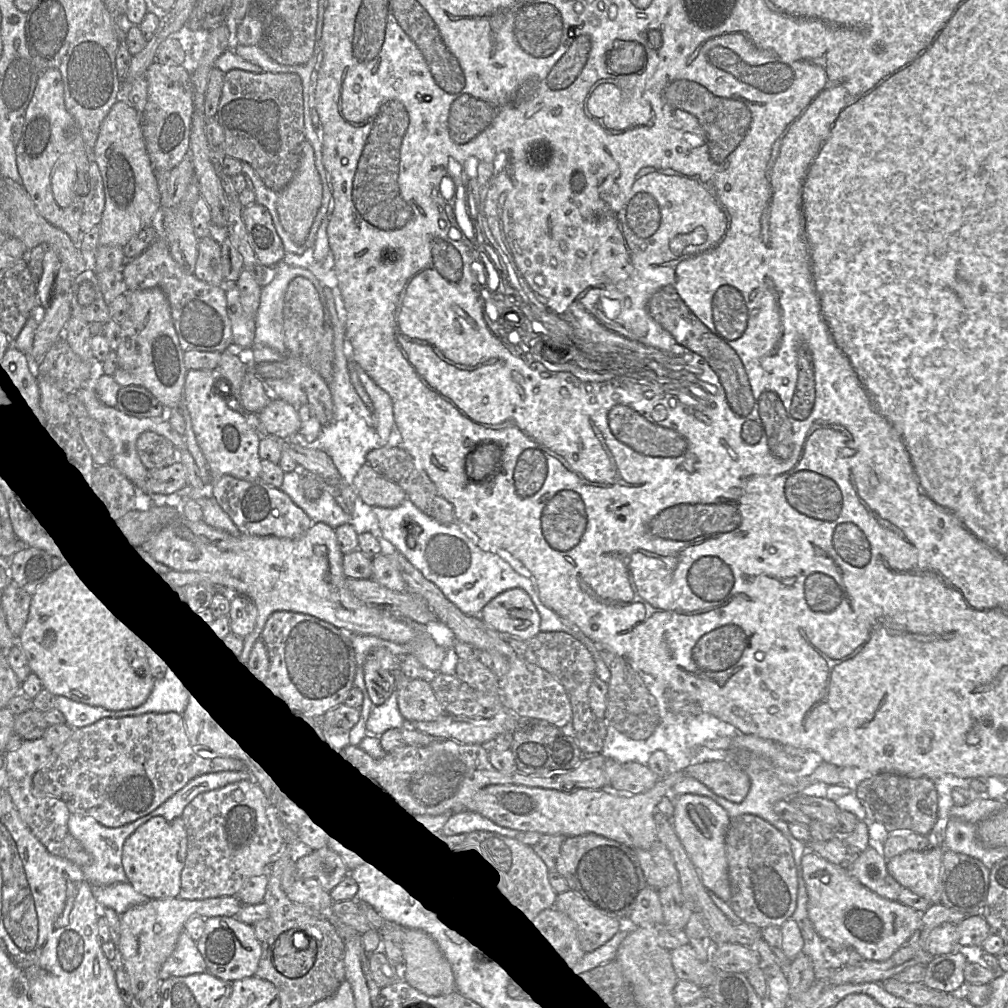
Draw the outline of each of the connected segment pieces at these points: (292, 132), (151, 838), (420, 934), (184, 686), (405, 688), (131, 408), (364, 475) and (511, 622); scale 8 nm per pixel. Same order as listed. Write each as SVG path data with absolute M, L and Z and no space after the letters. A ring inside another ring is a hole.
M232 69L224 74L215 119L224 131L223 154L248 163L265 186L280 192L300 164L304 131L304 100L301 78L294 73L251 73Z
M181 817L167 820L151 818L138 827L125 841L122 864L127 882L149 900L176 898L181 888L181 872L187 856L187 832Z
M403 928L404 963L401 975L412 987L428 996L447 995L456 991L452 968L430 935L419 929Z
M168 672L164 679L155 680L150 696L142 705L132 709L114 711L112 717L121 718L145 713L167 712L182 715L196 689Z
M397 669L394 681L398 709L406 721L433 721L447 714L425 680L411 679Z
M138 385L120 386L115 408L136 418L164 417L167 409L146 388Z
M369 464L360 468L352 486L370 507L395 508L407 499L399 485L381 476Z
M521 588L509 589L494 597L479 617L497 632L520 640L528 640L540 632L540 614Z

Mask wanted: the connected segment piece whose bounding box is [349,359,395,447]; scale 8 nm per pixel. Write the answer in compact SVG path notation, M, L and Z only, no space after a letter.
M349 359L349 373L357 394L371 412L380 447L385 447L395 426L392 399L353 359Z

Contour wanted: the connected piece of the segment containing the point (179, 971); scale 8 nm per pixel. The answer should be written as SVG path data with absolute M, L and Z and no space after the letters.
M183 930L178 938L176 947L163 963L159 972L160 980L171 976L187 976L207 972L203 956L187 931Z

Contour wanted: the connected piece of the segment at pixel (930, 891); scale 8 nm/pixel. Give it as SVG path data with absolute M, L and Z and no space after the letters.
M944 846L909 851L887 861L889 874L903 887L931 904L940 902Z

